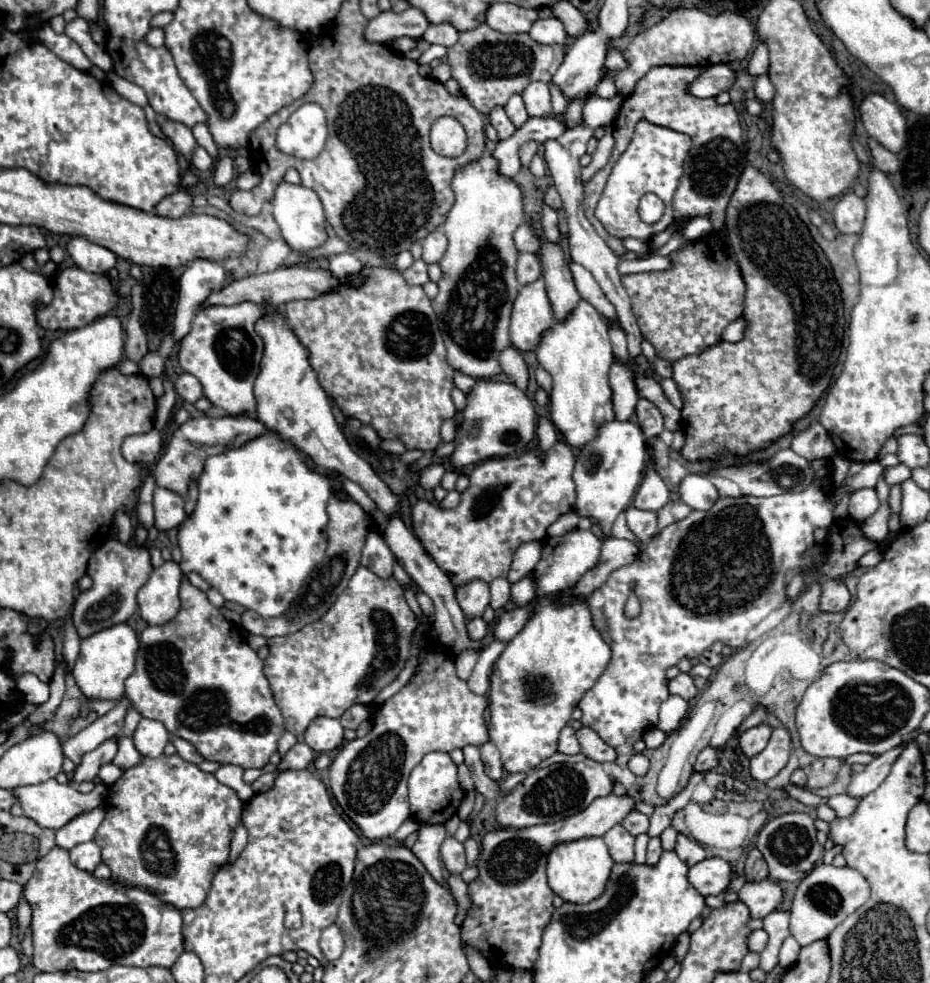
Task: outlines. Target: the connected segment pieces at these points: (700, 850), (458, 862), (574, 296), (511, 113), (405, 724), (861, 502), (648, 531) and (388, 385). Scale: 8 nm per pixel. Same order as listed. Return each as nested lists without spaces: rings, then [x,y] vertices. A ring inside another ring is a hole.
[[[678,835],[676,853],[678,853],[678,857],[680,857],[684,863],[688,863],[690,867],[706,859],[704,847],[698,845],[694,839],[690,839],[690,837],[686,837],[686,835]]]
[[[454,817],[454,819],[450,819],[450,821],[444,823],[444,827],[446,827],[446,839],[444,839],[442,849],[440,849],[442,863],[444,863],[444,867],[446,867],[452,875],[460,875],[460,873],[466,869],[464,845],[454,839],[454,833],[456,833],[456,829],[458,829],[458,823],[460,823],[458,817]]]
[[[542,243],[540,249],[540,261],[544,269],[544,281],[546,281],[546,293],[552,303],[554,319],[564,321],[572,309],[580,303],[580,295],[576,291],[576,285],[572,281],[568,263],[570,257],[564,255],[562,247],[558,243]]]
[[[514,95],[514,97],[506,103],[504,111],[508,113],[508,119],[514,123],[516,129],[520,129],[520,125],[524,125],[524,121],[528,121],[528,113],[526,113],[526,107],[524,107],[520,95]]]
[[[428,651],[420,669],[412,677],[412,681],[402,687],[394,697],[390,697],[372,717],[372,731],[366,737],[352,739],[344,749],[338,751],[330,769],[330,789],[336,797],[342,811],[360,827],[362,835],[370,841],[380,841],[396,833],[396,829],[410,817],[408,809],[408,775],[420,763],[420,759],[430,751],[446,751],[450,753],[454,747],[466,745],[484,745],[488,741],[488,731],[482,719],[484,707],[488,699],[474,695],[466,681],[458,679],[454,669],[454,657],[444,651]]]
[[[858,489],[852,493],[850,497],[850,505],[848,505],[848,513],[850,517],[854,517],[856,521],[864,521],[870,515],[876,513],[880,501],[878,501],[878,493],[876,489]]]
[[[628,507],[626,509],[626,521],[630,531],[642,541],[648,543],[654,535],[656,535],[656,513],[646,511],[646,509],[636,509],[636,507]]]
[[[364,265],[360,271],[360,277],[364,277],[362,285],[338,285],[336,289],[322,293],[316,299],[300,299],[300,301],[290,301],[284,307],[286,319],[292,325],[296,337],[300,337],[300,343],[308,349],[308,361],[312,361],[312,369],[316,369],[318,373],[318,381],[324,387],[324,391],[336,399],[336,403],[340,405],[342,413],[346,417],[358,417],[362,423],[372,425],[378,435],[382,439],[400,439],[406,443],[408,449],[436,449],[440,445],[440,425],[444,419],[454,417],[456,415],[456,407],[452,401],[452,389],[454,385],[454,369],[446,363],[446,349],[444,349],[444,341],[438,329],[438,317],[432,309],[432,301],[428,299],[428,295],[424,293],[424,289],[420,285],[408,285],[402,277],[402,273],[398,269],[384,269],[384,267],[370,267]]]

